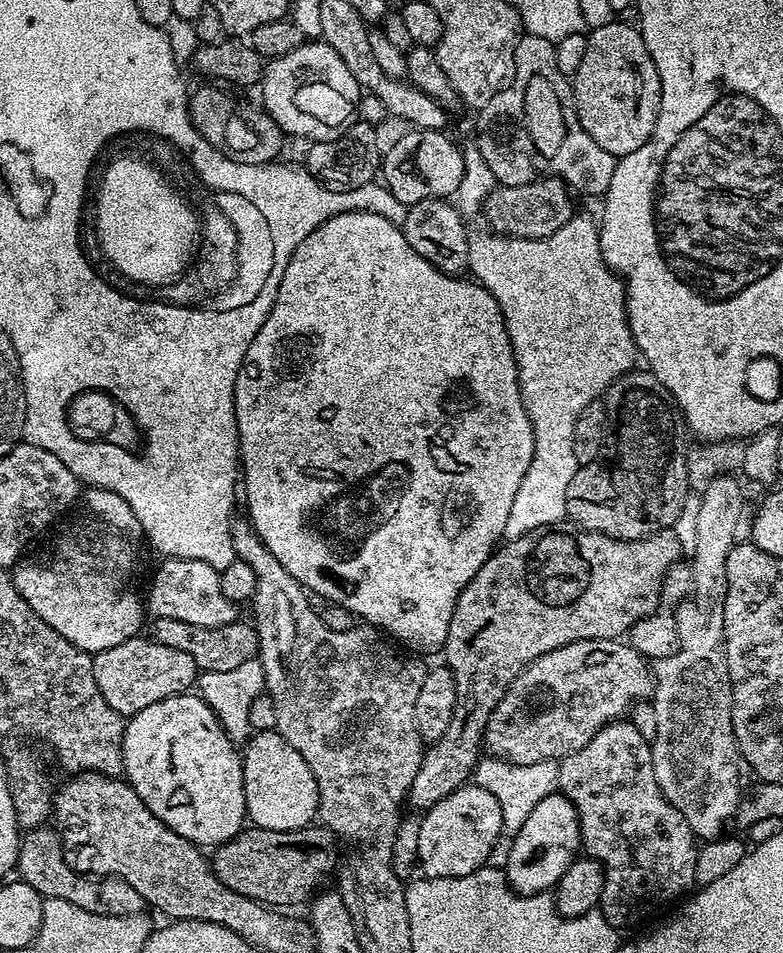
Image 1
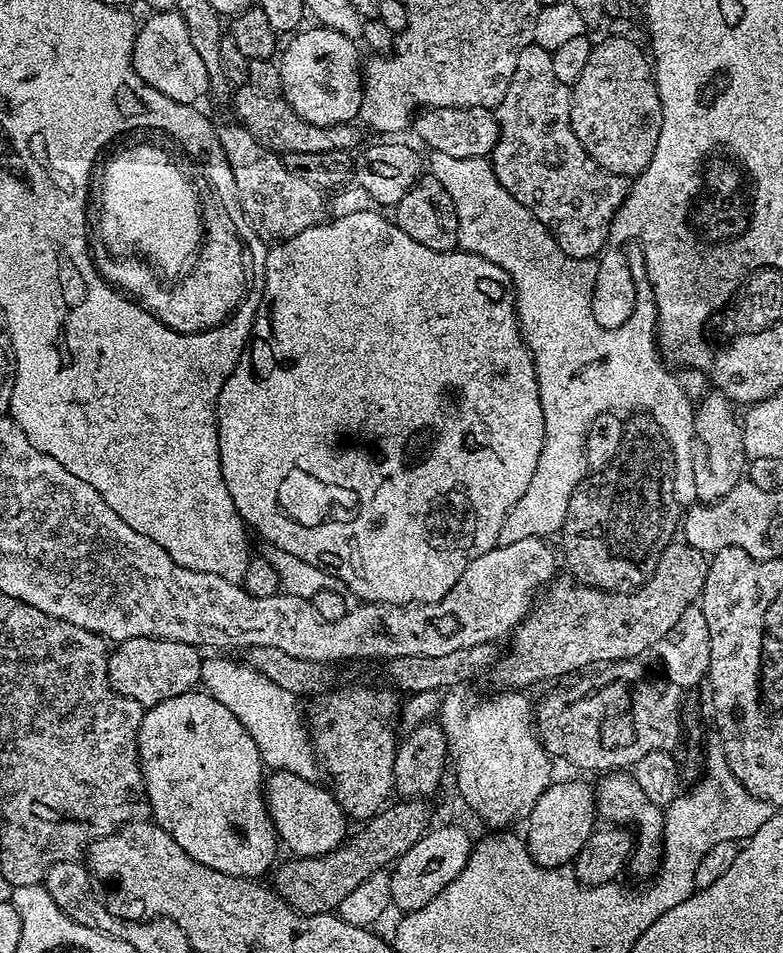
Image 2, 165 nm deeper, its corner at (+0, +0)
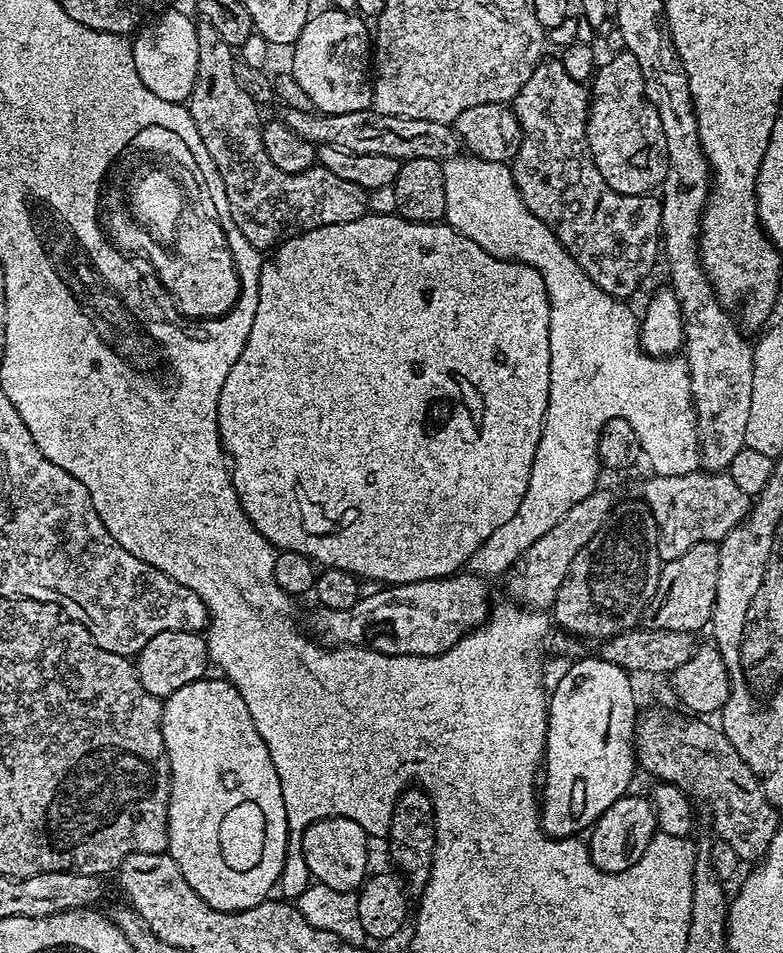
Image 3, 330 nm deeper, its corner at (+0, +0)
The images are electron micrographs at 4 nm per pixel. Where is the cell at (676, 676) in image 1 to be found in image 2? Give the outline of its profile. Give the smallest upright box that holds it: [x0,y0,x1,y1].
[694,390,746,504]

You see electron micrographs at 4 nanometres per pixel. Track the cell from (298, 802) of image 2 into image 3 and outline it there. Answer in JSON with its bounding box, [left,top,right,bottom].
[299,816,369,892]

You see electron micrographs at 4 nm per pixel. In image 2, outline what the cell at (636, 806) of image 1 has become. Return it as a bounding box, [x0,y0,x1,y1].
[595,770,665,878]

